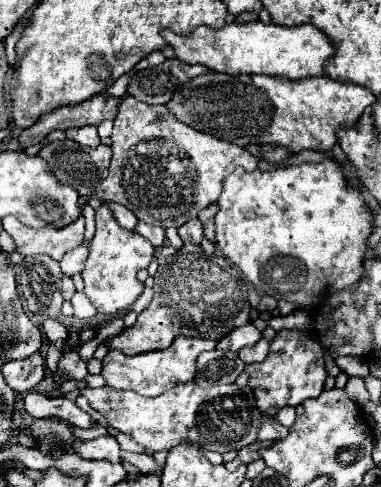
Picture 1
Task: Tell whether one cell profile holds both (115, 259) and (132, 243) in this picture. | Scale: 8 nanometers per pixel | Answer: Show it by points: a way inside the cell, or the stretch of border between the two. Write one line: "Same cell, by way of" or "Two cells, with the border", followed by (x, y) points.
Same cell, by way of (117, 260)

